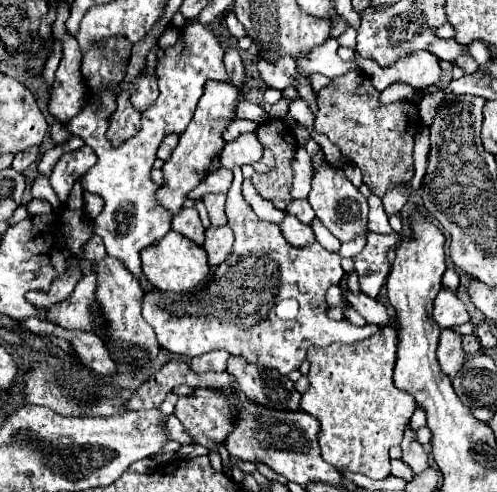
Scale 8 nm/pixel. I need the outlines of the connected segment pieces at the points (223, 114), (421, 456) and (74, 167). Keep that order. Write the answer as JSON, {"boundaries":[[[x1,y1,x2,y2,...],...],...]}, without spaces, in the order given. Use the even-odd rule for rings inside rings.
{"boundaries":[[[208,81,202,99,198,101,198,107,194,111,194,117,188,125,188,129,180,135,180,143,174,149,172,157,164,165,164,175,166,175,166,185,162,185,156,193,160,203,170,209,170,213,178,213,182,209,182,203,186,201,186,193,192,191,206,175,206,167,210,161,220,153,224,147,222,131,228,127,228,123,234,119,234,109,236,109,236,99,238,99,238,89,232,83,218,83,218,81]],[[408,427,402,441,402,461,412,469,414,475,420,475,428,467,428,453,420,443,416,443,416,433]],[[86,145,72,153,64,153,58,159,58,163,52,169,50,183,52,189,58,193,60,201,68,199,68,193,72,191,72,179,80,179,94,163,96,163,96,155]]]}

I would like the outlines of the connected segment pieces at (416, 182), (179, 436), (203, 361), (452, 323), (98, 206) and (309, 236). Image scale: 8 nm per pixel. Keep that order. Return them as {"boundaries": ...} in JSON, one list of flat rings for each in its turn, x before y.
{"boundaries":[[[424,125,424,131,416,131,412,157,414,157,414,177,410,179,410,189,418,191,426,171,426,157,428,157,428,127,426,125]],[[170,415,170,419,168,419,168,433,170,433,170,439,178,441,181,445,193,442,191,436,186,432,186,429,182,429,182,425,178,423,178,419,172,417,172,415]],[[216,349,216,351,210,351,210,353,204,353,204,355,198,355,192,359,190,367,196,371,196,373,204,373,204,371,226,371,226,359,230,357,228,351,224,349]],[[442,289,434,301,434,321,440,329,452,329,470,321,466,305,450,289]],[[84,193,84,215,88,219,94,219,102,211,102,207,104,207,104,201,100,201,100,197]],[[290,213,284,215,282,223,280,223,280,231,282,235,286,237,286,241,294,247,304,247,304,245,310,245,312,241,316,241,314,237,314,231,312,227,300,223,296,217,292,217]]]}

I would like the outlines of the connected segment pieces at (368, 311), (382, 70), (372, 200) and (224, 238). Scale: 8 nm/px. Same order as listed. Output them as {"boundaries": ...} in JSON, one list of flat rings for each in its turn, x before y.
{"boundaries":[[[346,291,346,299,368,323,374,323,378,327,384,327,384,325,396,327,396,323,388,315,388,309,384,305,380,305,376,299,370,299,364,293,352,293,352,291]],[[428,51,408,53,406,57,398,59,388,67,380,67,374,61,364,61,360,57,354,57,354,59,362,67,362,71,368,75,376,91,386,89,394,81,402,81,412,87,426,90,436,84,442,74,442,70,438,67,438,57,432,57,432,53]],[[370,195,368,197,368,229,372,233,382,233,382,235,388,235,392,233,392,227,388,223,388,215,384,213,384,207,382,207,382,199,378,199,376,195]],[[228,225,208,227,206,229,206,241,202,247,208,253,208,265,210,267,220,265,232,249,232,229]]]}

